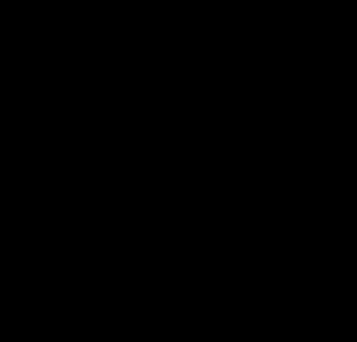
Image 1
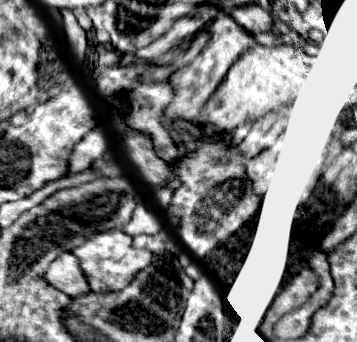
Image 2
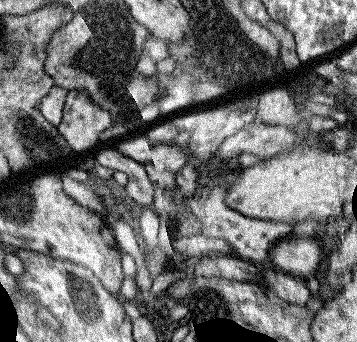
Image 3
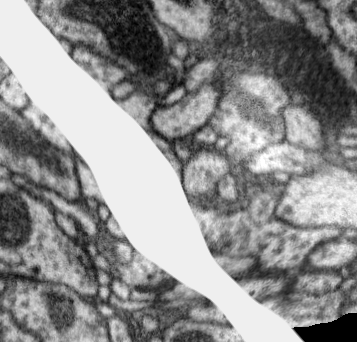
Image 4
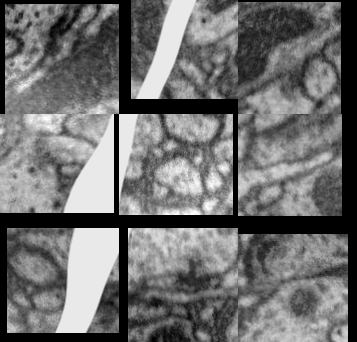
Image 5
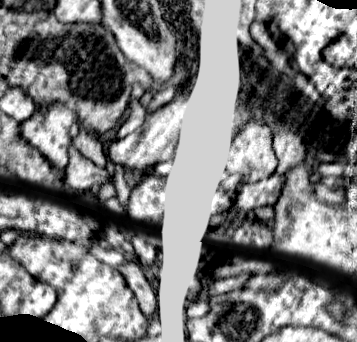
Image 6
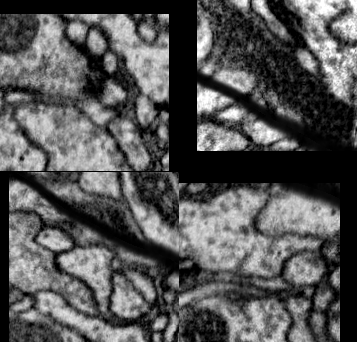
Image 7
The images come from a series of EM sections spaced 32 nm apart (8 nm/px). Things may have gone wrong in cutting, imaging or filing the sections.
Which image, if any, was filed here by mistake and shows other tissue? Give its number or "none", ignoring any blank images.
none

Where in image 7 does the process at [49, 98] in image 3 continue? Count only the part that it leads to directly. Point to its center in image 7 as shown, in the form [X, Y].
[53, 239]

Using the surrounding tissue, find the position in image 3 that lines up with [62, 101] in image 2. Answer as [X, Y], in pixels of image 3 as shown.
[81, 254]

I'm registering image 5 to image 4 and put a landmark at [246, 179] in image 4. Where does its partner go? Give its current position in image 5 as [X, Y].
[141, 186]

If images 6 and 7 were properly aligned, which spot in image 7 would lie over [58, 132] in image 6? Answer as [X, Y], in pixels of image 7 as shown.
[100, 263]

